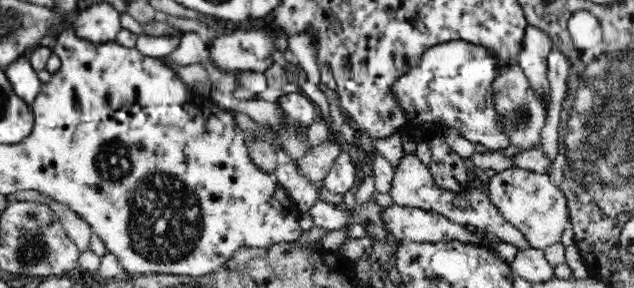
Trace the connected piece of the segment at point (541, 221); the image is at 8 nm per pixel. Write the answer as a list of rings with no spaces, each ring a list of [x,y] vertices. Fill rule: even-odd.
[[[514,165],[489,177],[489,181],[483,186],[500,218],[517,229],[531,248],[543,251],[547,246],[557,244],[561,240],[561,234],[571,223],[567,196],[548,174],[539,174]]]

